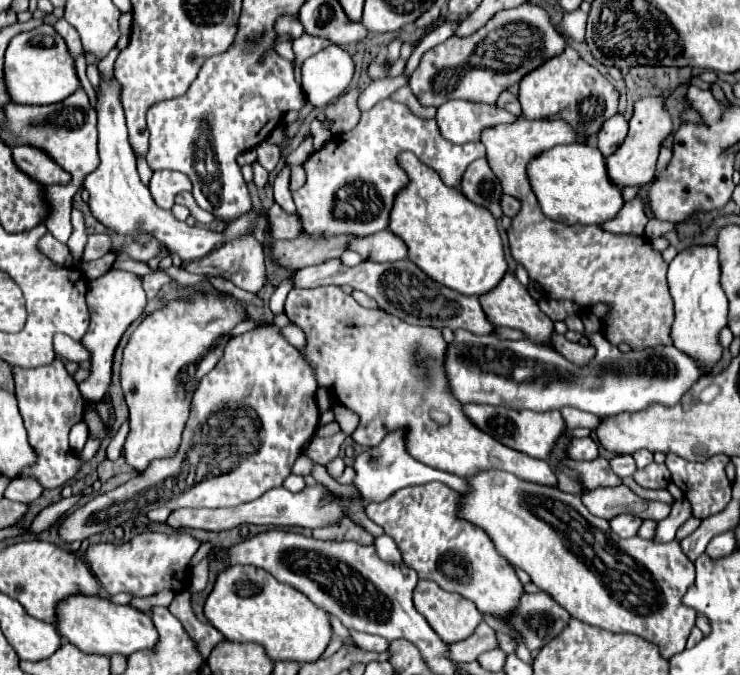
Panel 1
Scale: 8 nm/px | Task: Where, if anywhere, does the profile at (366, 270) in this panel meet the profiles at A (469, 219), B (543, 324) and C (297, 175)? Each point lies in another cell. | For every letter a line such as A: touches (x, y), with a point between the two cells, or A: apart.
A: touches (439, 282)
B: touches (484, 313)
C: apart

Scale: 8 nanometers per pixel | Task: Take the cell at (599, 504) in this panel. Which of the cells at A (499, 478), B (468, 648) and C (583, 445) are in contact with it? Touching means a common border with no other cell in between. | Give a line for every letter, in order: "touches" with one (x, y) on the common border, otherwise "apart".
A: touches (591, 512)
B: apart
C: apart

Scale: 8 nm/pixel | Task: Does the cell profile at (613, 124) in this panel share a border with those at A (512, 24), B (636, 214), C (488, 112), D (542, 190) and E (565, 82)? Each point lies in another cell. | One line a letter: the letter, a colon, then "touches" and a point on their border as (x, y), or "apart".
A: apart
B: apart
C: apart
D: touches (598, 149)
E: touches (603, 123)

